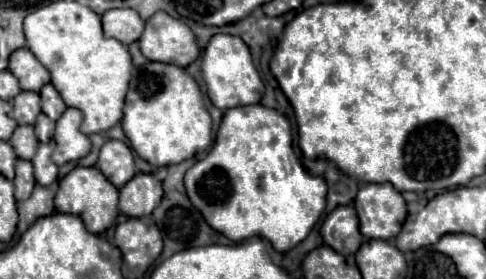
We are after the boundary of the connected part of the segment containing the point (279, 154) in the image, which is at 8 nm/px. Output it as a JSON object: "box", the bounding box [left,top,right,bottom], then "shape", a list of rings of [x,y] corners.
{"box":[184,104,326,252],"shape":[[[262,104],[224,112],[216,142],[208,156],[184,176],[192,206],[220,234],[234,242],[262,236],[274,250],[288,252],[300,244],[326,208],[326,180],[312,176],[292,148],[292,128],[286,116]]]}

